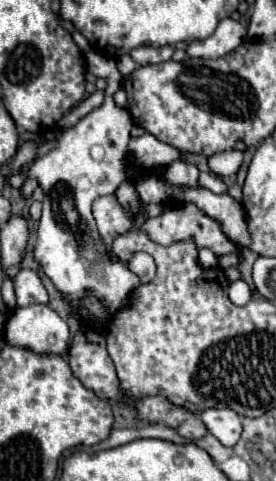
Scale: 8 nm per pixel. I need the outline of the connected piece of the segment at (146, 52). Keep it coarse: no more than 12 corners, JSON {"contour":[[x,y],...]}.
{"contour":[[139,46],[131,58],[139,64],[171,60],[173,48]]}

